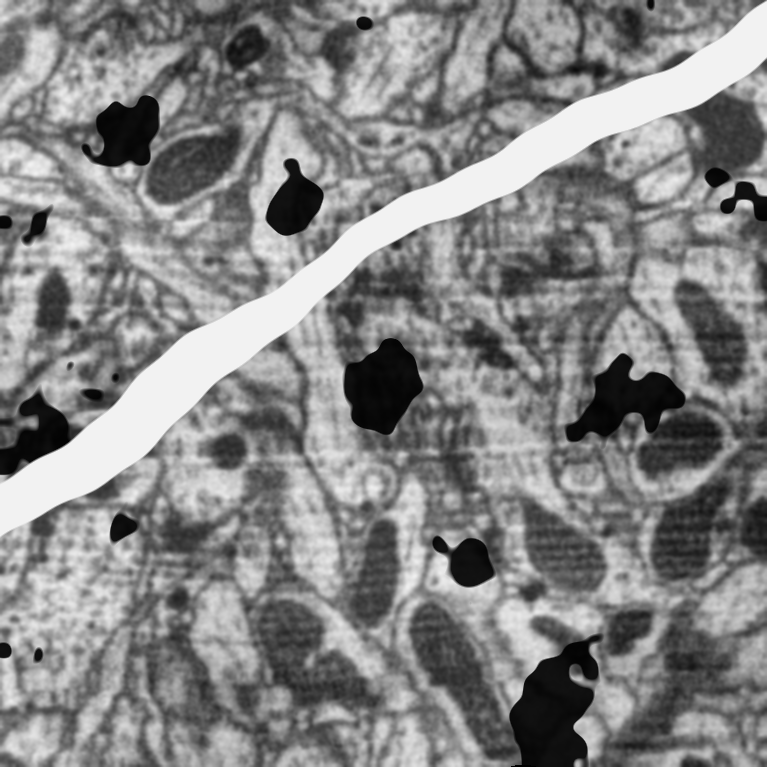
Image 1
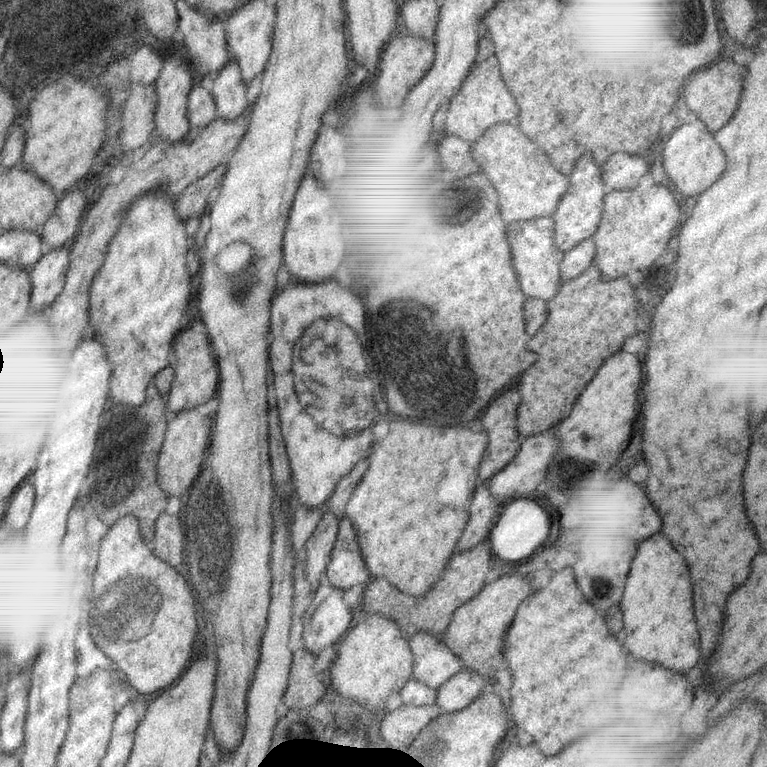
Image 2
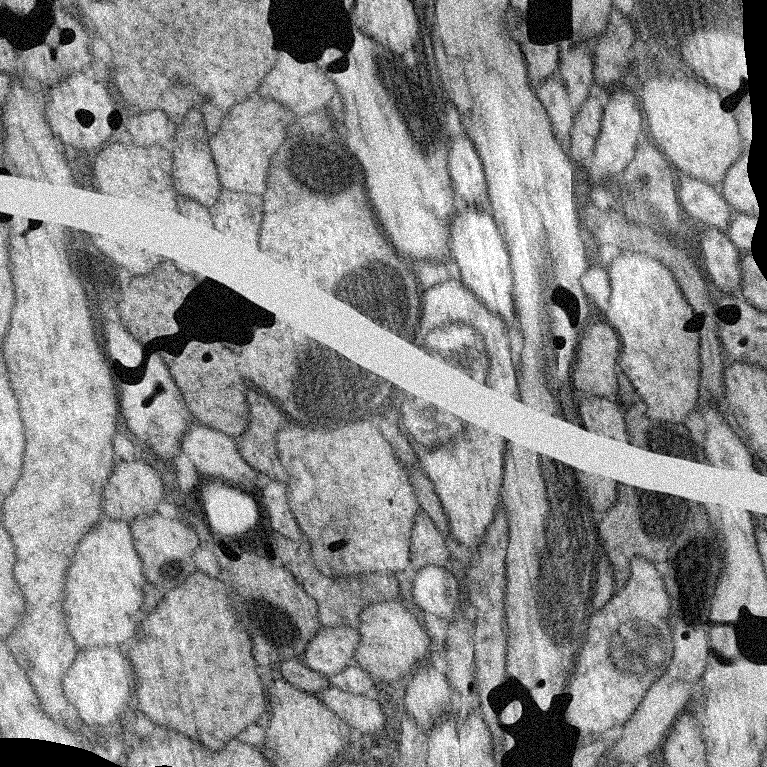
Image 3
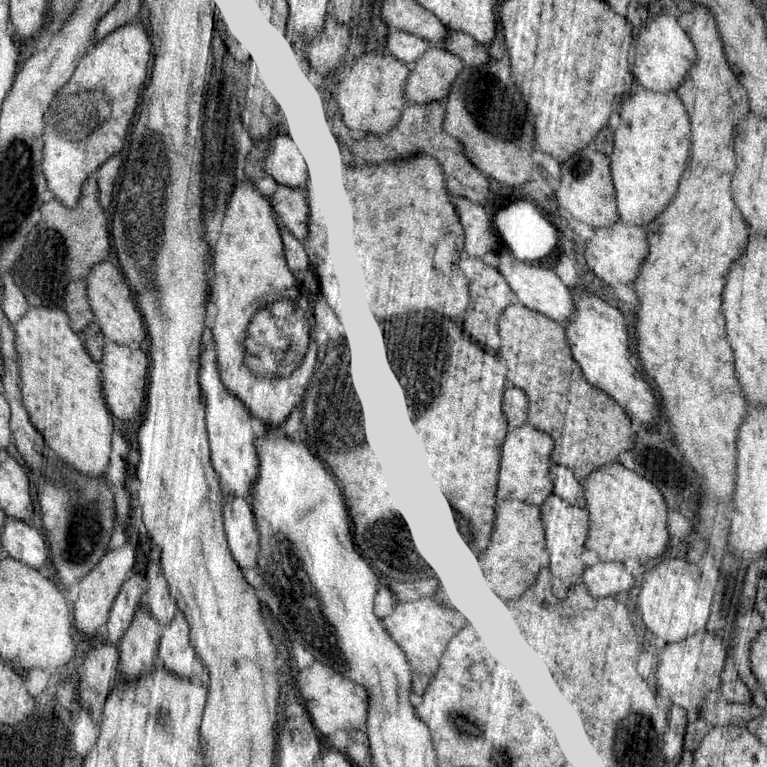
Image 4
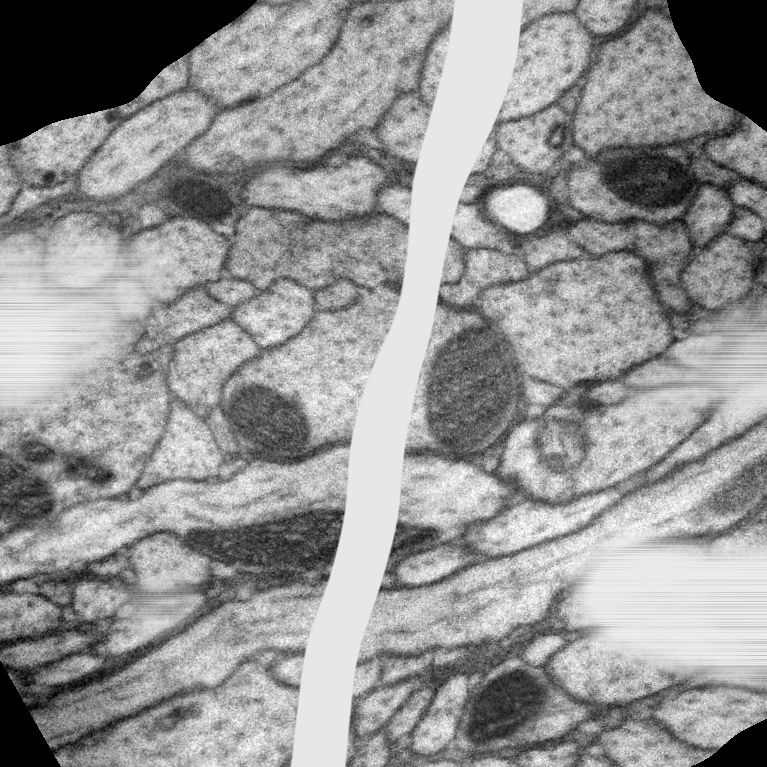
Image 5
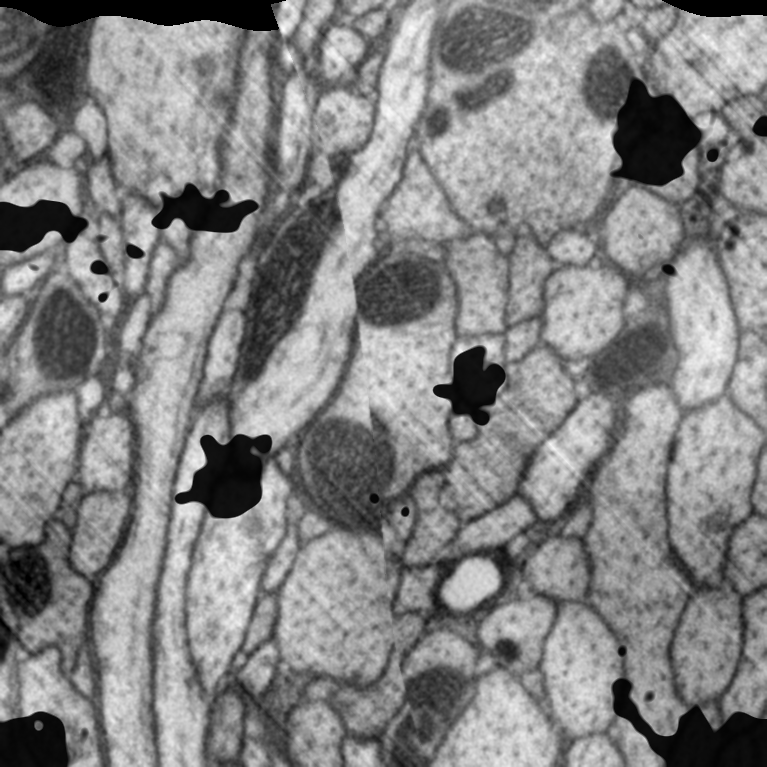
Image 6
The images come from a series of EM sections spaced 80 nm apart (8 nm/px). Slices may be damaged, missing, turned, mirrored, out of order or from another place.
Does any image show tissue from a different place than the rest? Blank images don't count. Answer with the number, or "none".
1

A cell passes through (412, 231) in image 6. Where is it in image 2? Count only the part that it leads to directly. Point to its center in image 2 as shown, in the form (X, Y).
(484, 101)

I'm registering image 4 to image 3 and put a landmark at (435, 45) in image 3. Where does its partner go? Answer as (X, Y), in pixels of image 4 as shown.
(282, 665)

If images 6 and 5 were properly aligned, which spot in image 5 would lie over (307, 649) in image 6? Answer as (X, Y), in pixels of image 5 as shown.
(639, 325)

